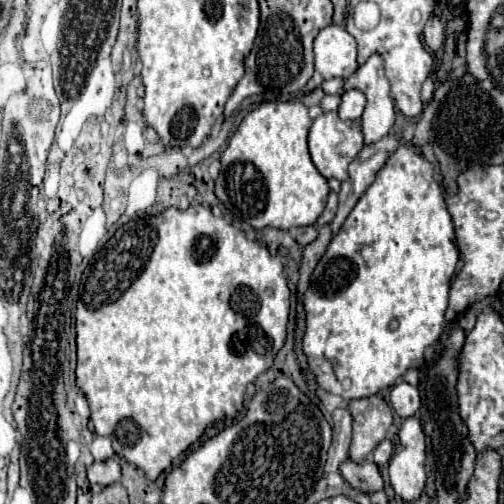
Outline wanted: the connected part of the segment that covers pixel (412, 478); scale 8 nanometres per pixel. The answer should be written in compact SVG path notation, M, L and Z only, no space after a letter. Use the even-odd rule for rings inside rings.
M416 416L406 418L398 432L400 450L390 458L390 482L396 496L404 502L416 502L426 484L426 438Z

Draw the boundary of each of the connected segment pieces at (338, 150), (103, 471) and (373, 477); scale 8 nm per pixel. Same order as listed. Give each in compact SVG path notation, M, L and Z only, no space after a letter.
M322 112L310 126L308 132L308 148L314 166L324 178L336 178L344 182L348 178L348 164L358 156L358 152L364 148L362 130L358 122L352 120L340 120L338 112Z
M114 458L94 462L92 466L88 466L88 480L102 488L116 484L116 482L120 482L120 464Z
M346 460L340 466L340 474L342 478L358 492L362 494L370 494L370 492L378 492L382 490L384 482L382 476L378 472L378 466L374 462L364 462L364 464L356 464L352 460Z

